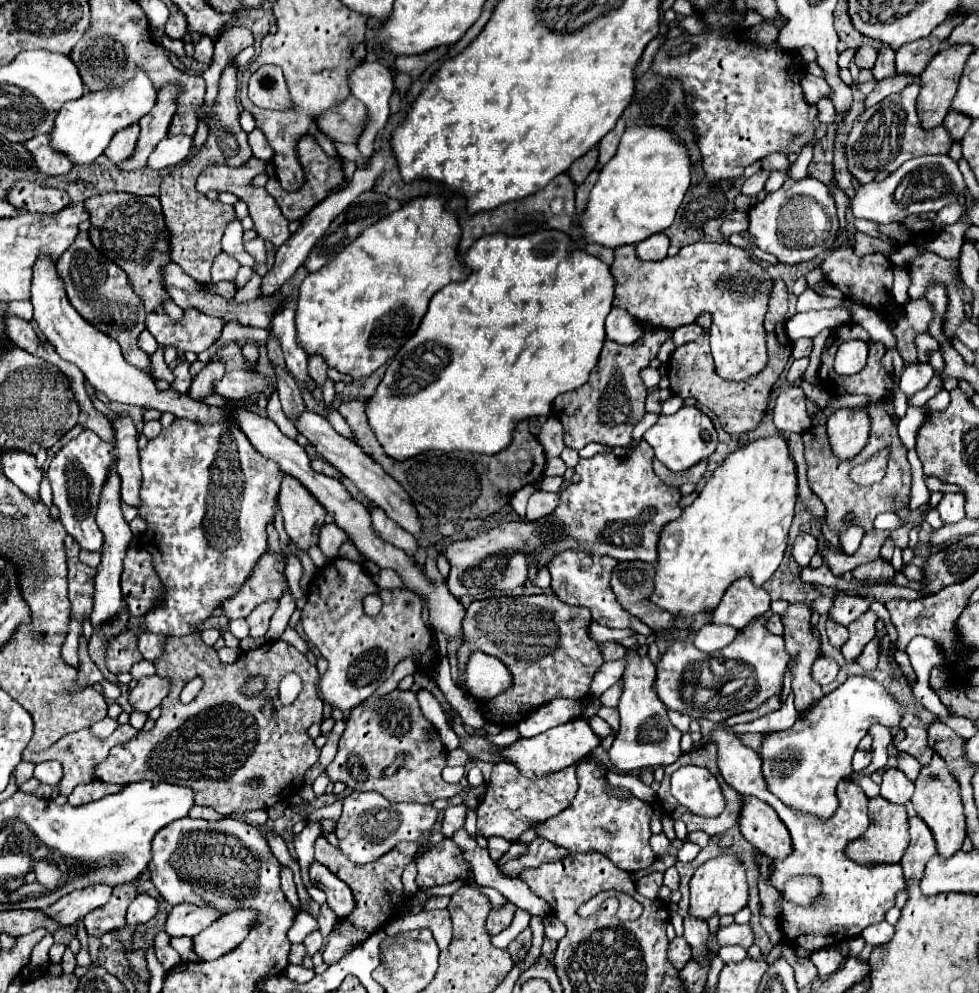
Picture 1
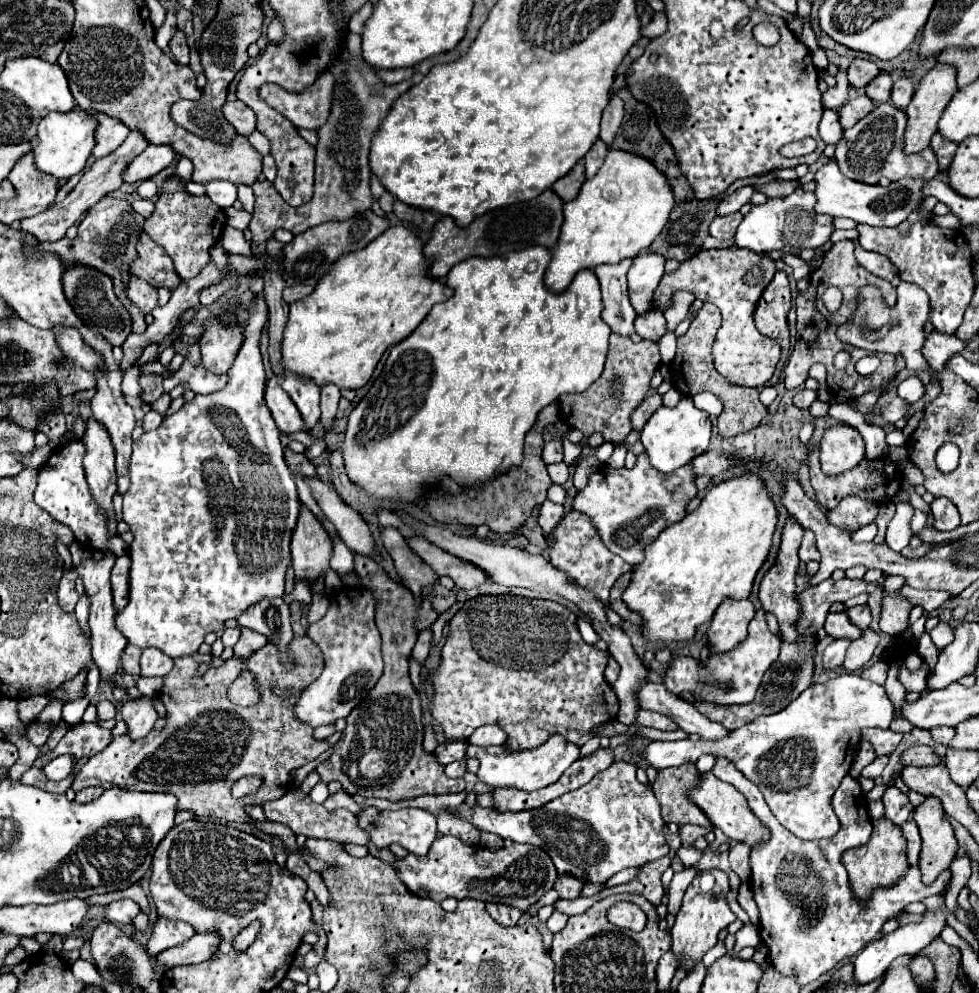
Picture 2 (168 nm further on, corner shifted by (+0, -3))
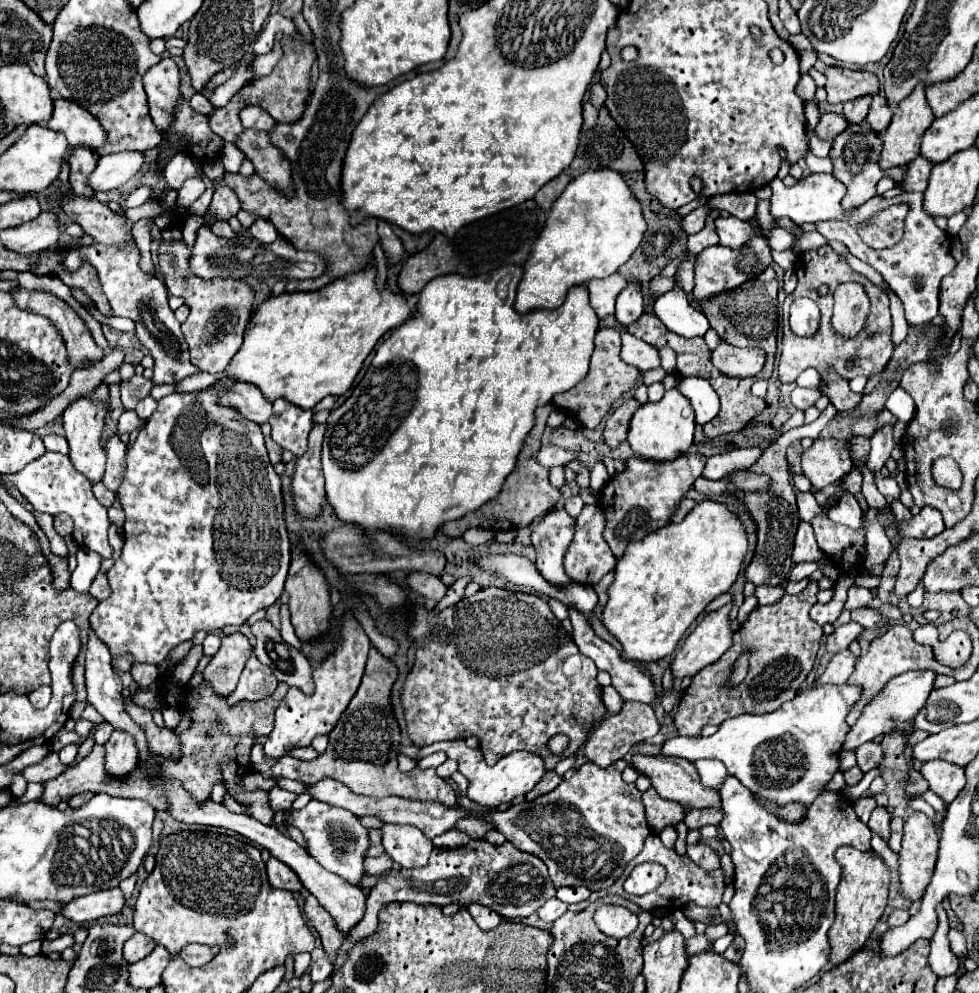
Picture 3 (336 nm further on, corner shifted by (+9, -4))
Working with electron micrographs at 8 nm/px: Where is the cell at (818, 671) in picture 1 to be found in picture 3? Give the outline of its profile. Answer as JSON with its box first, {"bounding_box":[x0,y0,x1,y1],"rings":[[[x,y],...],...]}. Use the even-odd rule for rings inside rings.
{"bounding_box":[826,621,864,653],"rings":[[[854,621],[844,623],[844,625],[838,625],[834,629],[834,633],[828,635],[828,639],[826,639],[826,651],[840,653],[840,651],[844,651],[852,643],[852,639],[856,639],[862,633],[864,633],[864,627],[860,627]]]}

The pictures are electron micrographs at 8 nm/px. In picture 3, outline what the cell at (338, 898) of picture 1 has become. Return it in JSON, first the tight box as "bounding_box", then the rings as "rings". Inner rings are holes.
{"bounding_box":[266,859,304,893],"rings":[[[270,859],[266,863],[266,871],[268,871],[268,879],[270,885],[278,887],[278,889],[288,889],[292,893],[300,893],[304,889],[302,881],[296,877],[296,873],[282,861],[278,859]]]}

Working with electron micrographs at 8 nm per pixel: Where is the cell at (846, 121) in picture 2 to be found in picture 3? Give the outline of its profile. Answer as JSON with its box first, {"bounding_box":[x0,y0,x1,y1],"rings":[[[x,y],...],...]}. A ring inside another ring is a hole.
{"bounding_box":[816,113,848,141],"rings":[[[824,113],[824,115],[820,115],[820,121],[816,125],[816,133],[826,141],[834,141],[834,137],[838,133],[842,133],[846,127],[848,127],[846,117],[836,115],[836,113]]]}

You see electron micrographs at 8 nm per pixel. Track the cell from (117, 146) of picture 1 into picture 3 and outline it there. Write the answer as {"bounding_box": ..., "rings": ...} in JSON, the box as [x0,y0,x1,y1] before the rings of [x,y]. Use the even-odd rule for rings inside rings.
{"bounding_box":[48,97,108,151],"rings":[[[54,97],[54,113],[48,127],[66,133],[72,147],[88,147],[98,151],[108,143],[108,133],[92,113],[60,97]]]}

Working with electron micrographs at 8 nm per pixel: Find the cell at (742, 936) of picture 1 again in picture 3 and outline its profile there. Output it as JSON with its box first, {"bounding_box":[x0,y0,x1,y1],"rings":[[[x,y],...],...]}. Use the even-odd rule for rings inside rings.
{"bounding_box":[686,935,712,955],"rings":[[[696,935],[692,939],[686,939],[686,947],[690,955],[698,955],[698,953],[706,953],[712,949],[712,941],[706,935]]]}

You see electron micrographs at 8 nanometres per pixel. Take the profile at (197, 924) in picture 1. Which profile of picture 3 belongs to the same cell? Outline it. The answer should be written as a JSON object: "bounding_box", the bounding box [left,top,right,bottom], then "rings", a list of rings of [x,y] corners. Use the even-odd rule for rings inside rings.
{"bounding_box":[124,931,158,963],"rings":[[[136,931],[136,933],[124,943],[124,957],[126,957],[126,961],[136,963],[136,961],[144,959],[146,955],[150,955],[156,945],[158,945],[158,943],[156,943],[154,939],[150,939],[148,935]]]}

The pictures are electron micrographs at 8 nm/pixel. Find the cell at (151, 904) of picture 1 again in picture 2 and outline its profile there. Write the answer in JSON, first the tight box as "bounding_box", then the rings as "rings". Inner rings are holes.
{"bounding_box":[105,900,139,926],"rings":[[[117,900],[117,902],[111,902],[107,904],[105,908],[105,920],[107,922],[113,922],[113,924],[125,924],[129,926],[131,920],[137,916],[139,912],[139,906],[133,902],[133,900]]]}

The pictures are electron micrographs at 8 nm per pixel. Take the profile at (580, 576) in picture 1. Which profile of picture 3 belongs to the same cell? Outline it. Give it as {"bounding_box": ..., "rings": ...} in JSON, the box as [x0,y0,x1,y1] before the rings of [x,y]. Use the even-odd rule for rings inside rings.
{"bounding_box":[564,505,616,585],"rings":[[[584,505],[582,513],[576,519],[574,527],[574,539],[564,555],[564,569],[566,575],[580,585],[596,585],[606,573],[616,569],[616,559],[610,553],[610,547],[602,539],[602,529],[604,529],[604,517],[602,511],[596,509],[596,505]]]}

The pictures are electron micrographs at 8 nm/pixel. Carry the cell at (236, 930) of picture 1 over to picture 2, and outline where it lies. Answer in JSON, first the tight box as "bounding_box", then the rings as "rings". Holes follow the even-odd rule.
{"bounding_box":[157,934,219,970],"rings":[[[195,934],[187,942],[169,948],[161,954],[157,954],[157,966],[163,966],[163,970],[175,968],[175,966],[187,966],[187,964],[199,964],[203,960],[209,960],[219,946],[217,934]]]}

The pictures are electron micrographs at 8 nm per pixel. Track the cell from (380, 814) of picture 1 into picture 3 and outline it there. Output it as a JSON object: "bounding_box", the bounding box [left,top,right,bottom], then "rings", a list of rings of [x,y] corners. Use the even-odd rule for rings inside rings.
{"bounding_box":[382,825,434,867],"rings":[[[382,825],[382,845],[402,867],[424,867],[434,845],[414,825]]]}

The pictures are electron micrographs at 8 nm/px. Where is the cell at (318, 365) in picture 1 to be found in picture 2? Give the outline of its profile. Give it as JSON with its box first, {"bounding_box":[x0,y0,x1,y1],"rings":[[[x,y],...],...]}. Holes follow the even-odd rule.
{"bounding_box":[321,384,341,430],"rings":[[[327,384],[325,388],[321,388],[321,424],[323,430],[331,430],[335,416],[337,416],[337,402],[339,402],[341,394],[339,388],[333,384]]]}

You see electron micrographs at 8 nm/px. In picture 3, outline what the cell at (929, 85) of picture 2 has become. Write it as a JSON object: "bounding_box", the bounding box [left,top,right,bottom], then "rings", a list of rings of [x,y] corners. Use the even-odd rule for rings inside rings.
{"bounding_box":[880,81,934,169],"rings":[[[918,81],[918,85],[912,89],[912,93],[900,101],[900,105],[894,107],[894,115],[892,115],[892,123],[884,129],[882,133],[882,141],[884,141],[884,151],[880,157],[880,165],[882,169],[888,167],[904,167],[910,161],[914,161],[914,157],[920,155],[920,139],[924,135],[924,131],[932,125],[934,121],[934,111],[930,109],[928,101],[926,101],[926,93],[924,93],[922,81]]]}

